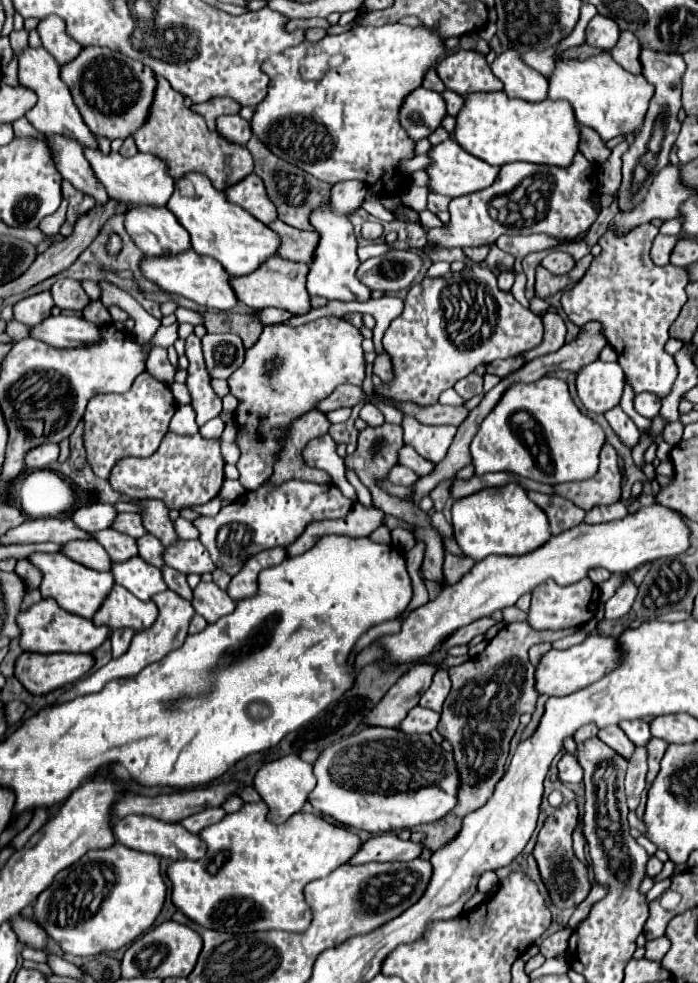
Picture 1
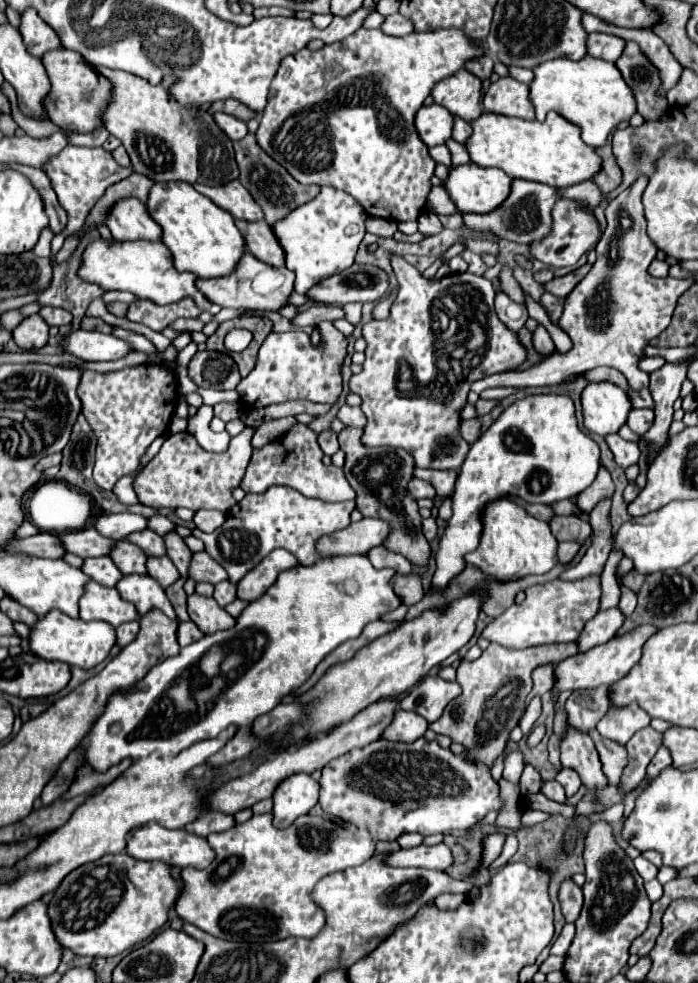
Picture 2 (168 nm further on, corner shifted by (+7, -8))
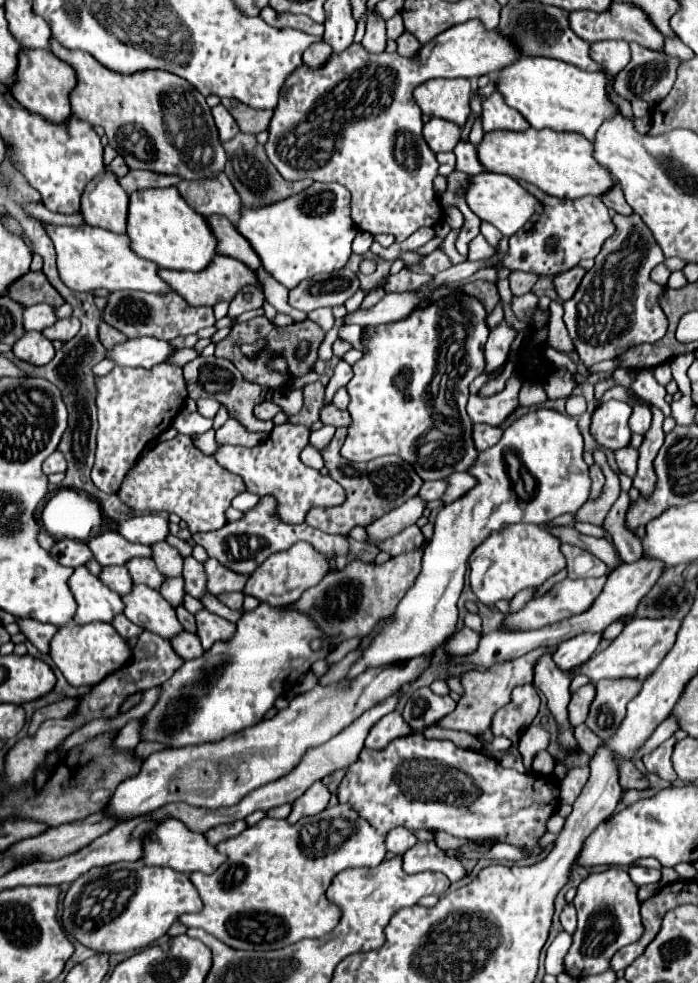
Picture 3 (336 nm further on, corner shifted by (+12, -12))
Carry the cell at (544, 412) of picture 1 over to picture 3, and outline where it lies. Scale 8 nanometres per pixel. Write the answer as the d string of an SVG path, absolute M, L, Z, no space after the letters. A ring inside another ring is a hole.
M537 409L503 431L501 441L487 451L481 451L477 463L469 469L473 477L477 477L477 485L459 501L445 505L435 517L435 533L423 553L423 567L417 575L415 583L409 587L401 603L397 605L393 617L385 619L381 631L369 641L367 649L363 649L361 657L351 665L349 673L345 675L347 681L361 675L365 669L385 667L385 665L401 665L413 657L431 655L439 645L445 643L455 633L457 627L457 601L463 591L467 559L473 549L483 543L489 533L503 529L505 525L513 523L547 523L563 513L575 513L583 503L587 503L591 493L591 477L589 469L583 461L583 437L579 433L577 421L569 415L561 415L553 409Z

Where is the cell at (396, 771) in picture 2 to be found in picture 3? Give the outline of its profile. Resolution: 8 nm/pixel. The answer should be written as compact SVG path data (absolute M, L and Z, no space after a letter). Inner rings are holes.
M411 733L393 739L387 749L363 749L359 761L347 767L347 775L339 785L339 801L351 803L359 817L367 819L383 835L395 827L407 827L409 831L443 829L477 845L509 843L523 849L527 857L533 857L543 853L539 839L547 833L545 825L559 807L559 785L551 775L505 769L497 759L479 751L457 747L451 741L427 739L423 733Z

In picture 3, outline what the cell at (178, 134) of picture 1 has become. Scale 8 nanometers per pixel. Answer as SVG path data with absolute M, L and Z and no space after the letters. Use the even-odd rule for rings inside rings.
M53 37L49 49L77 73L77 85L69 93L71 111L91 125L103 127L109 145L125 159L131 169L177 175L181 179L205 179L225 167L217 127L205 97L185 79L159 69L121 75L105 69L85 51L65 49ZM145 141L145 147L139 143Z

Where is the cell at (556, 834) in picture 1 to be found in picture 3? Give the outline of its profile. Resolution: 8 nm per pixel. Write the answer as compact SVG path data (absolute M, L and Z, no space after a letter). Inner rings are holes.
M567 905L561 913L561 925L567 933L573 933L575 927L577 927L577 917L575 917L575 907L573 905Z

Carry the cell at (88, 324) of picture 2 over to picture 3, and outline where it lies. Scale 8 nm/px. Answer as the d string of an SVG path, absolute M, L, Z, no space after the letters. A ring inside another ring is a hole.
M101 323L101 327L99 327L99 339L105 345L105 349L113 349L113 345L119 345L119 343L127 341L127 337L123 333L119 333L117 329L113 329L107 323Z

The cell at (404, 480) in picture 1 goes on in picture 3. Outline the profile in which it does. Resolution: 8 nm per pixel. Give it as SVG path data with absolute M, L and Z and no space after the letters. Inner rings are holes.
M443 479L441 481L425 481L425 485L421 487L419 495L425 501L435 501L435 499L443 497L445 489L447 489L447 481L443 481Z

